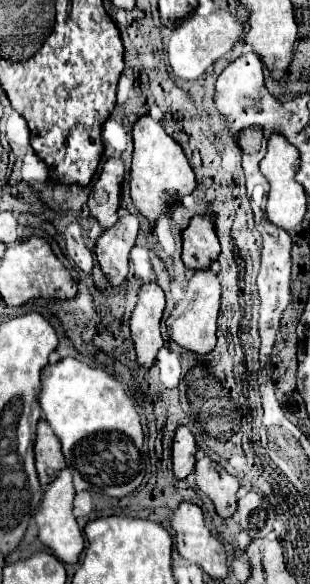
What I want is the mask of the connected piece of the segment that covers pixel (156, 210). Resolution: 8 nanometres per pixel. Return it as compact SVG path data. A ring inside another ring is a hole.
M142 116L134 124L134 160L130 168L130 196L138 212L150 222L154 228L156 220L164 214L164 208L178 204L178 200L196 190L194 170L182 152L180 144L176 144L164 130L164 126L150 116Z

